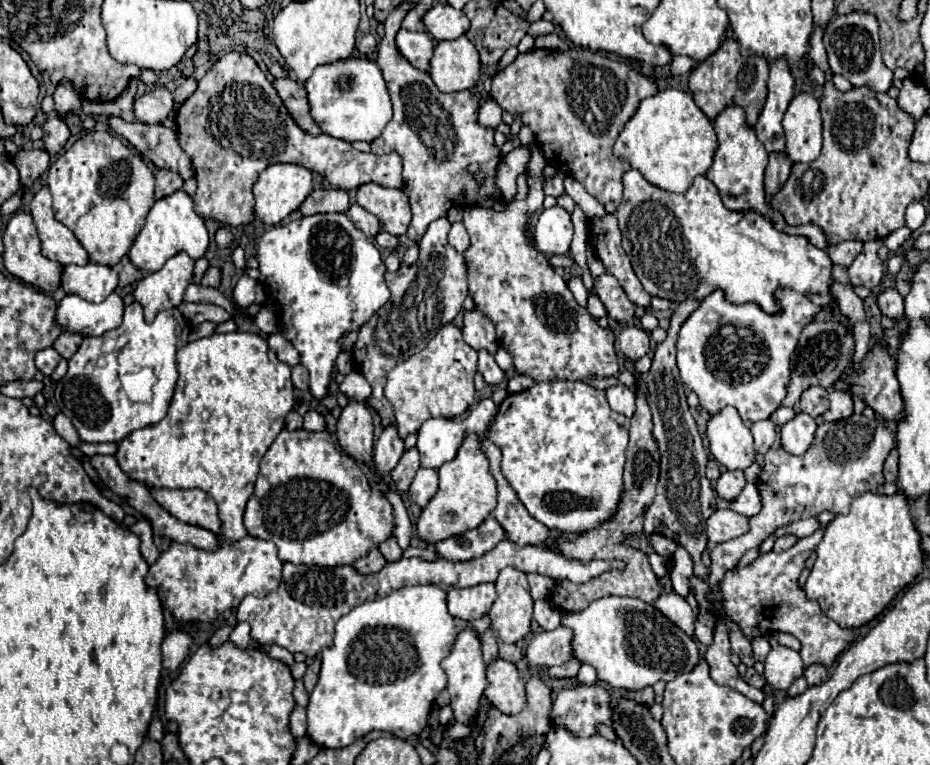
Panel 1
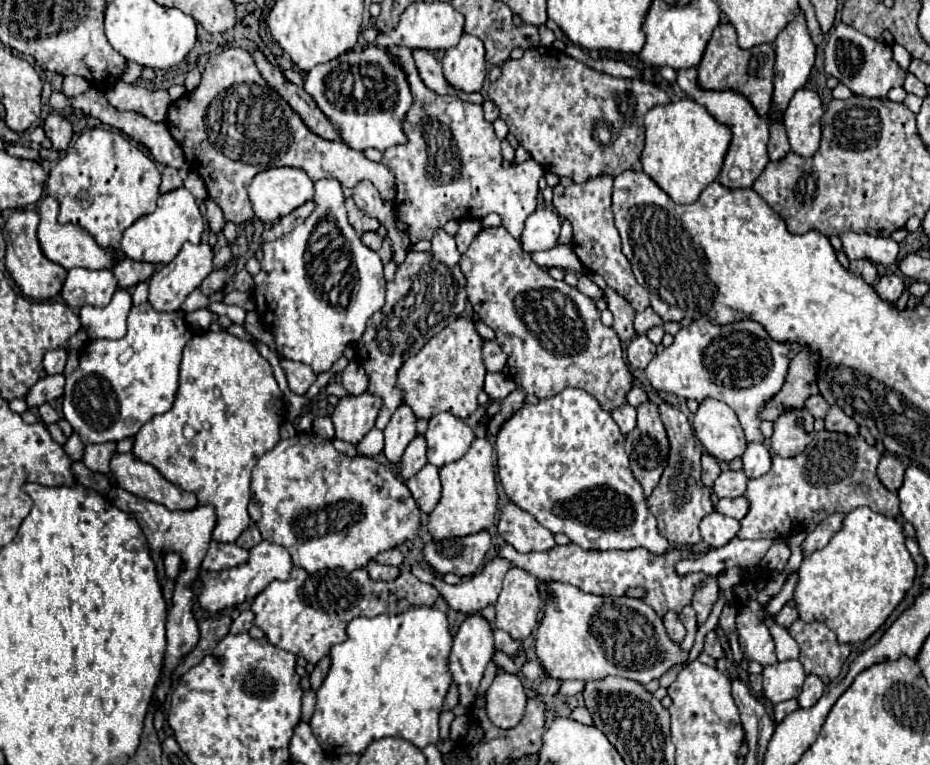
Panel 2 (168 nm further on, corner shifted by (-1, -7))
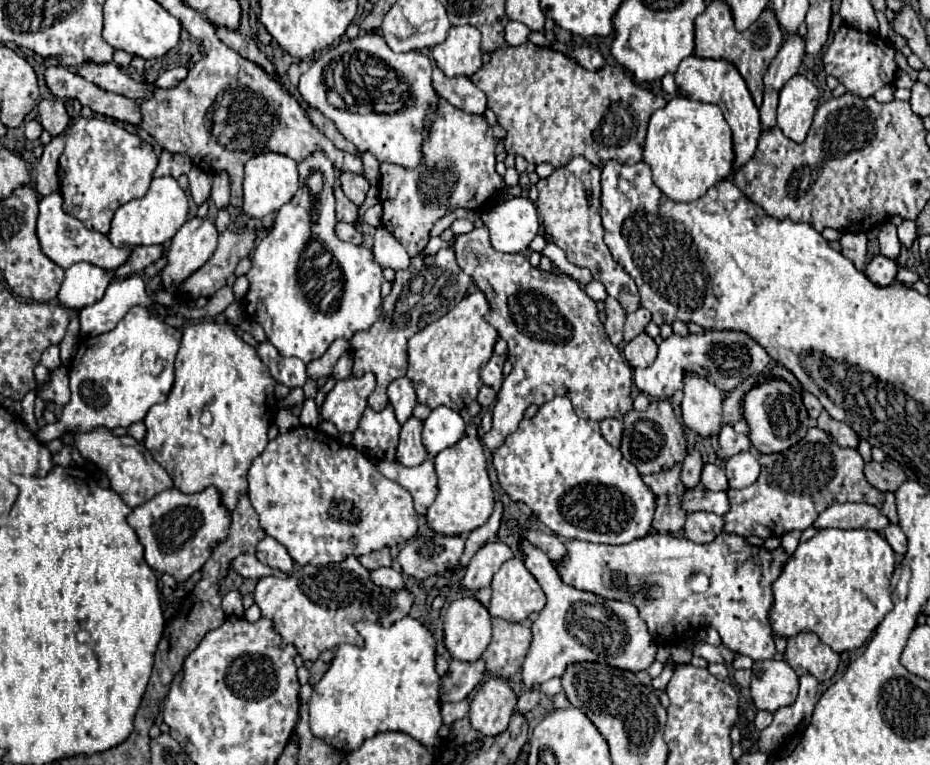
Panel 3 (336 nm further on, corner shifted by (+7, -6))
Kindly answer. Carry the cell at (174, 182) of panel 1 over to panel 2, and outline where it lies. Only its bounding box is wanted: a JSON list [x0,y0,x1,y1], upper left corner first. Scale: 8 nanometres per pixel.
[161,167,188,193]

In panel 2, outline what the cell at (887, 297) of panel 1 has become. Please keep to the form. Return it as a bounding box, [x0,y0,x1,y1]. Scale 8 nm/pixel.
[873,275,905,303]

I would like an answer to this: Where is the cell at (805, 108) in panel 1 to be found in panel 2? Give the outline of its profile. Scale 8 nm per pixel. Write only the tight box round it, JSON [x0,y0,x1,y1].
[783,89,821,157]

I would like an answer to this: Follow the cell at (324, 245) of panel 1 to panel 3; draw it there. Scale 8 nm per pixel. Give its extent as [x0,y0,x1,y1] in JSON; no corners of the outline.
[245,152,383,364]

